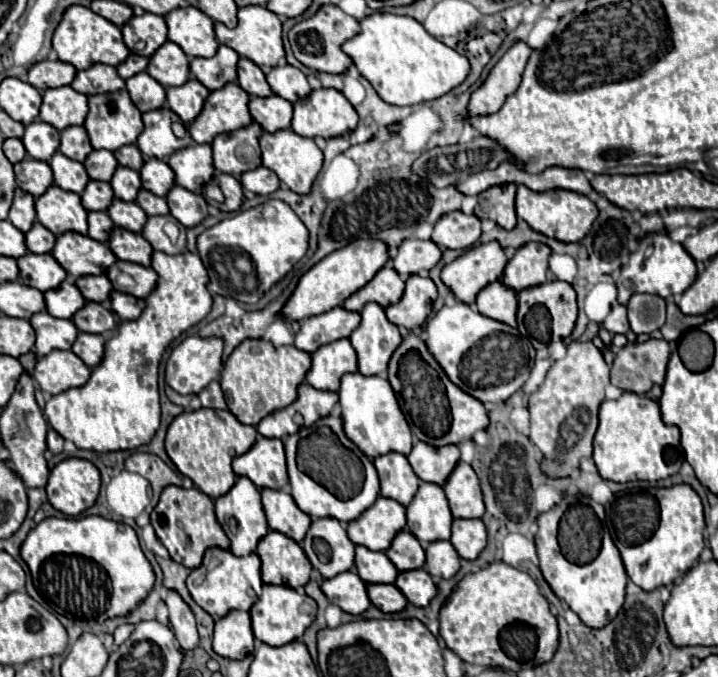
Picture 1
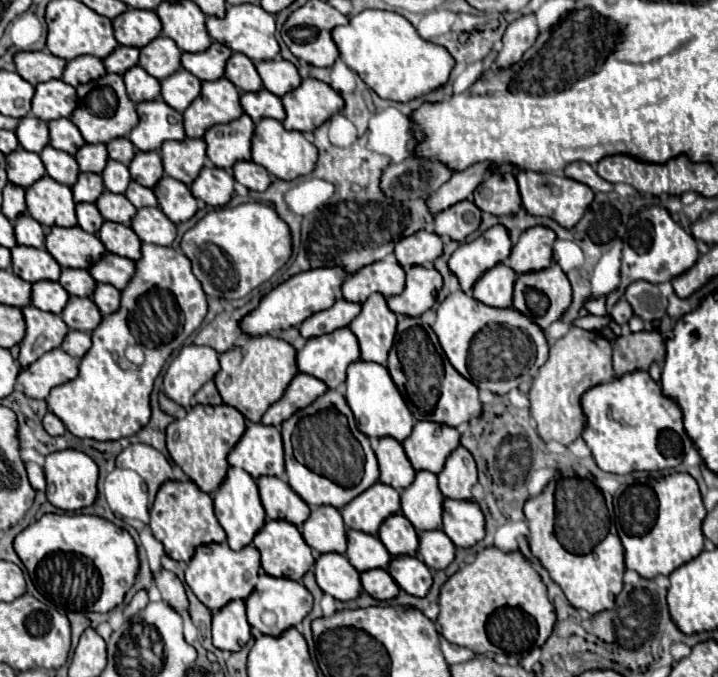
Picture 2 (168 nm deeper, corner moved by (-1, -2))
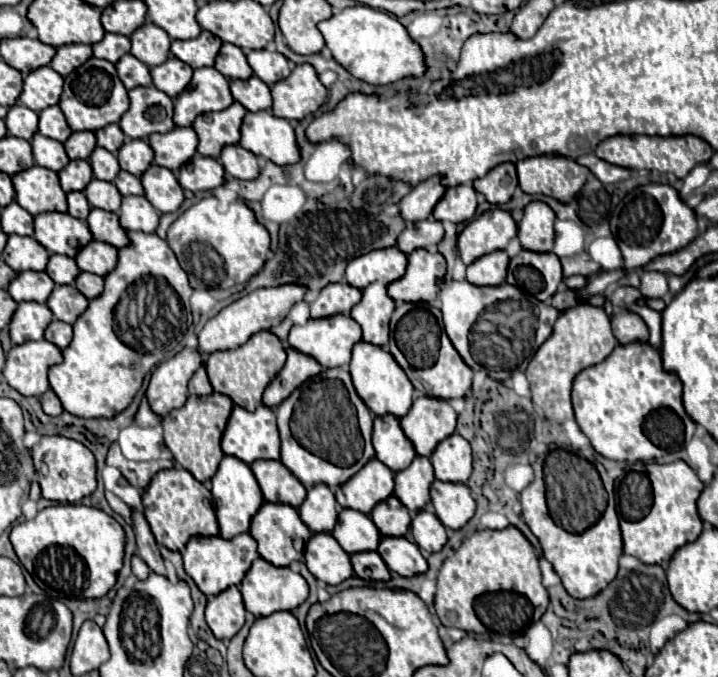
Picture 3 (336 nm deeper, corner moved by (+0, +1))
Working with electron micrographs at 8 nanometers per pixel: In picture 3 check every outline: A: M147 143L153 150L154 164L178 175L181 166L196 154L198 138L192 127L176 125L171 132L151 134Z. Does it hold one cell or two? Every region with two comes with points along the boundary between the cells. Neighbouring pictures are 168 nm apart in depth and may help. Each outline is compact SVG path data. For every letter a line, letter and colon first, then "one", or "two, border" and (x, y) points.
A: one

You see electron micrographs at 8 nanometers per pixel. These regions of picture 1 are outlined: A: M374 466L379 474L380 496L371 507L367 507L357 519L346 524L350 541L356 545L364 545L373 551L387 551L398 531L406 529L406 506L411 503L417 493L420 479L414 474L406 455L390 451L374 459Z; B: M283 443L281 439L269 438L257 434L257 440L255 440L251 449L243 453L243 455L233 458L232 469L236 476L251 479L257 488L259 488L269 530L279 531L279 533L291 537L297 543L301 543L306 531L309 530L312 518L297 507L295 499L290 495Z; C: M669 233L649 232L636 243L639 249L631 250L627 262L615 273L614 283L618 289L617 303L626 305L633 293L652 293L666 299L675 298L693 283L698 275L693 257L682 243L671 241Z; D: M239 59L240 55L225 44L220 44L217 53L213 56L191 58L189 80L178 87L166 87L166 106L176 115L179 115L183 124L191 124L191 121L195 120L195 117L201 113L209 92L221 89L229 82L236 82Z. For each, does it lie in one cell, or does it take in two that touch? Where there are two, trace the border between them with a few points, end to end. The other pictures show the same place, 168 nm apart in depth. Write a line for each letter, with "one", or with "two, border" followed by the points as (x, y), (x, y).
A: two, border (380, 496), (389, 496), (405, 506)
B: two, border (259, 489), (267, 486), (288, 490)
C: one
D: two, border (190, 76), (192, 75), (196, 78), (209, 91)

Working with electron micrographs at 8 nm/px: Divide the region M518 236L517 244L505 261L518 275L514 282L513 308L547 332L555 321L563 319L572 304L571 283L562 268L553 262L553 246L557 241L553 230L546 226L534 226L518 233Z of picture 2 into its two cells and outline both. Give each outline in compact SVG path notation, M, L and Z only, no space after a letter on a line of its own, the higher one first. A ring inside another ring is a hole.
M534 226L518 233L518 242L511 249L505 264L517 275L543 271L553 266L553 246L556 234L546 226Z
M555 263L543 271L532 271L532 273L518 275L514 282L513 308L530 318L533 324L538 325L543 332L547 332L547 329L555 321L563 319L564 313L572 304L572 299L570 280L562 268Z

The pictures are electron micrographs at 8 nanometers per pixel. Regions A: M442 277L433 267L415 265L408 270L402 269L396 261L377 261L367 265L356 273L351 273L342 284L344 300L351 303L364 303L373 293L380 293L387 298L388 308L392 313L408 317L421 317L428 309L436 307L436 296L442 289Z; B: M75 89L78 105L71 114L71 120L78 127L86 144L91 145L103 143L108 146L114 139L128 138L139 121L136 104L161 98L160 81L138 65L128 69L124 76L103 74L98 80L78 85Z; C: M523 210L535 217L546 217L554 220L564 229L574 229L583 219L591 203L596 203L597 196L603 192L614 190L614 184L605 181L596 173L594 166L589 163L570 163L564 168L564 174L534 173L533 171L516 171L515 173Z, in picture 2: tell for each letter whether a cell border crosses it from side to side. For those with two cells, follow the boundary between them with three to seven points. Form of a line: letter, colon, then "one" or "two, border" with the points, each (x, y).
A: two, border (405, 270), (404, 287), (399, 293), (387, 298)
B: two, border (123, 76), (122, 79), (127, 96), (135, 104)
C: two, border (563, 176), (583, 182), (597, 195)

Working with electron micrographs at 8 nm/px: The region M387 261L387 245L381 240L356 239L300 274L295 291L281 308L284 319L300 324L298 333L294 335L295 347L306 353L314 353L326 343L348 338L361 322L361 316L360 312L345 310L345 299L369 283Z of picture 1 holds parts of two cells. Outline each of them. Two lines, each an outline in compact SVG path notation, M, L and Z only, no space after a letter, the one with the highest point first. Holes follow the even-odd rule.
M356 239L349 245L336 249L315 263L309 271L300 274L295 291L291 293L287 302L282 304L281 315L284 319L300 323L308 317L342 307L345 299L369 283L387 261L387 245L381 240Z
M335 307L326 313L320 313L300 322L300 329L294 339L294 345L306 353L314 353L326 343L348 338L361 322L360 312Z

